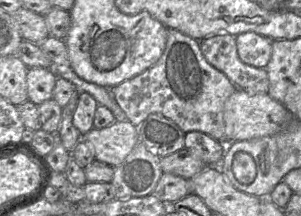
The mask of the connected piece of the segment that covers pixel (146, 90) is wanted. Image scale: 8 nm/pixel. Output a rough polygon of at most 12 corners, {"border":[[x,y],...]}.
{"border":[[168,28],[159,60],[110,90],[135,127],[159,113],[227,145],[239,88]]}

